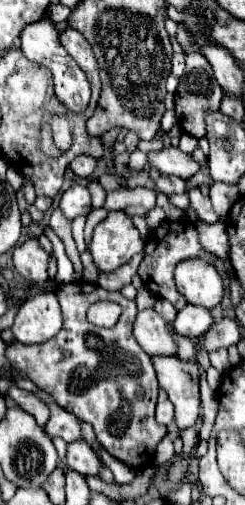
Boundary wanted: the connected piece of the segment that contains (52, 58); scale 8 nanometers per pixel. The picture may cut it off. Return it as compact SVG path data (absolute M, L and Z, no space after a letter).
M40 17L40 21L34 21L34 23L28 23L22 33L20 33L20 41L22 41L22 53L26 55L26 59L30 59L32 63L38 63L38 65L44 65L52 71L54 75L54 89L56 89L56 95L58 99L62 101L62 105L68 109L68 111L74 111L74 113L82 113L90 101L90 85L86 81L86 75L84 71L78 67L78 63L68 55L68 51L62 47L60 43L60 33L54 25L54 21L50 17Z

